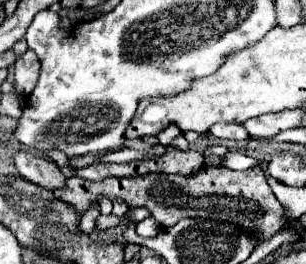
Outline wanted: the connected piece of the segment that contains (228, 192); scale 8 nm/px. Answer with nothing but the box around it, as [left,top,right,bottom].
[55,165,287,243]

